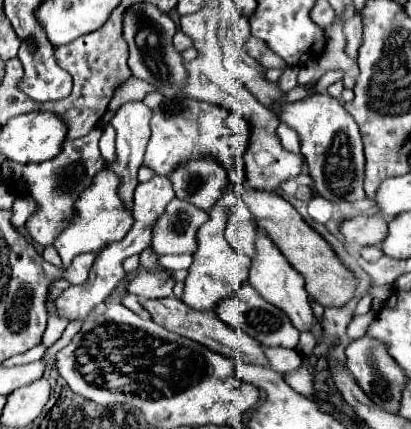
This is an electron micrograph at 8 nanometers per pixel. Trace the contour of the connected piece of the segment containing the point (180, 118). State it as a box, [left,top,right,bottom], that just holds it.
[143,99,249,175]

